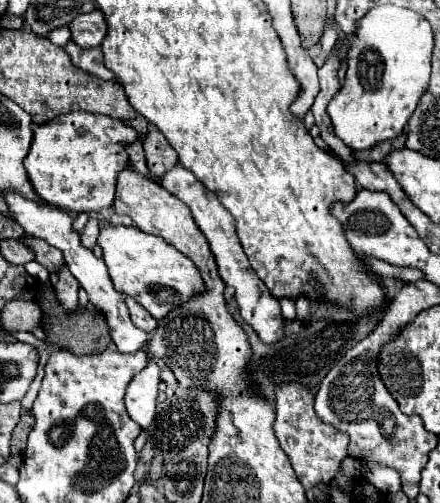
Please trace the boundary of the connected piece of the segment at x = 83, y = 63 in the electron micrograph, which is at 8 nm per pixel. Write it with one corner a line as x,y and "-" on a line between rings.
69,41
67,47
65,47
65,51
71,55
73,65
79,67
81,71
85,71
85,73
89,73
89,75
93,75
93,77
105,79
105,81
119,81
117,75
115,75
111,69
107,69
103,63
97,63
97,53
101,53
99,47
95,47
95,49
83,49
83,51
81,51
81,47
75,47
75,45

